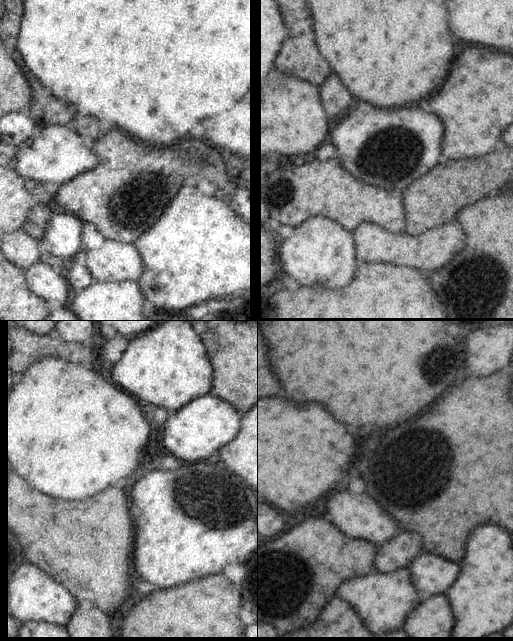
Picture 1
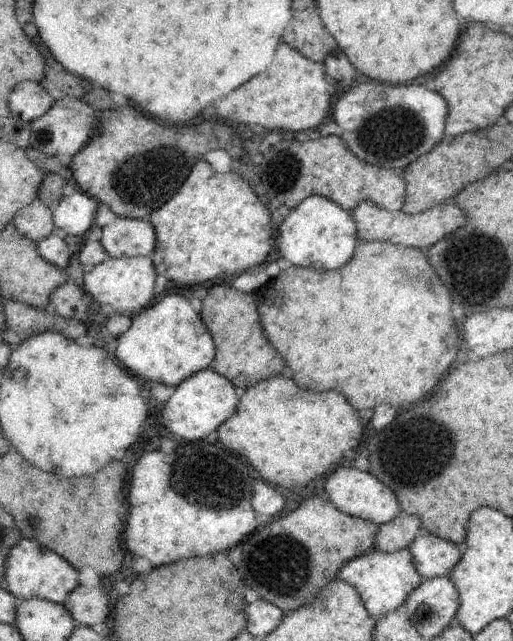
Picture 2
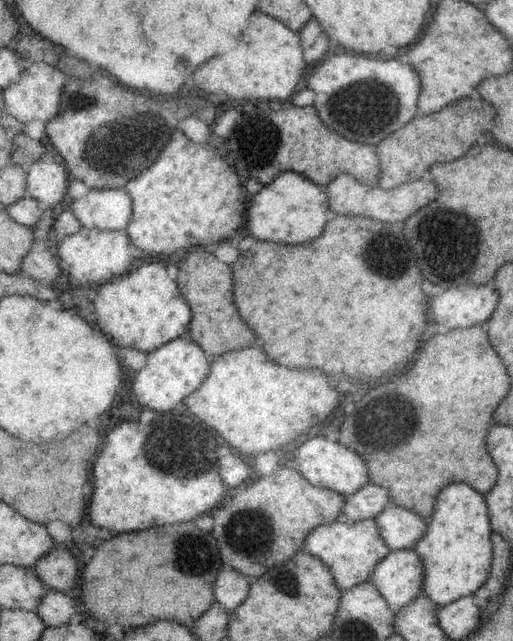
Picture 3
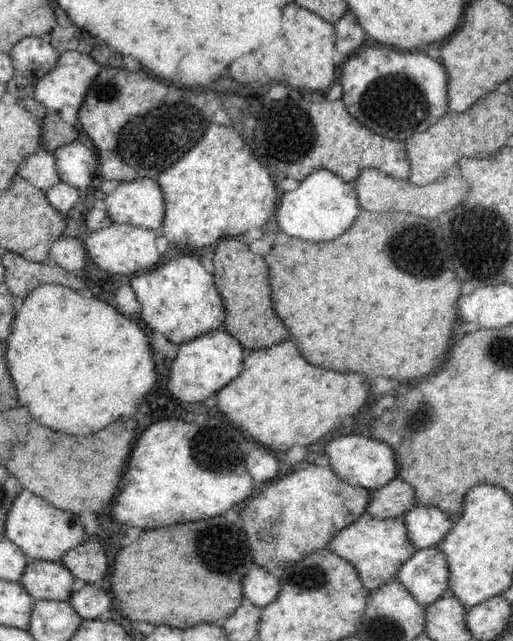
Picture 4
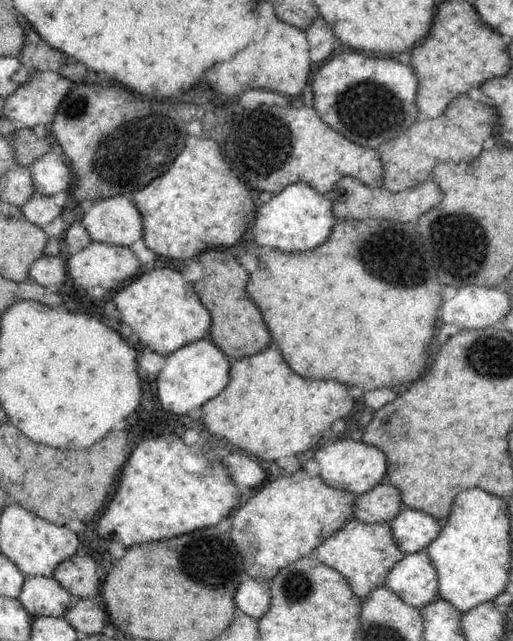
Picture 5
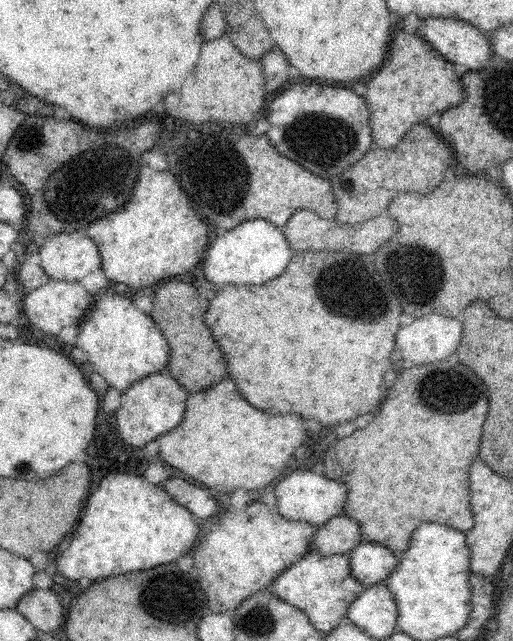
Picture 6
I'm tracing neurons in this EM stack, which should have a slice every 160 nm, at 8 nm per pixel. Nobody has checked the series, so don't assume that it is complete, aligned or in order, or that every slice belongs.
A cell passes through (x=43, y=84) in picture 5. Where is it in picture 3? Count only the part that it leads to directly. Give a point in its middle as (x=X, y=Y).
(x=39, y=96)

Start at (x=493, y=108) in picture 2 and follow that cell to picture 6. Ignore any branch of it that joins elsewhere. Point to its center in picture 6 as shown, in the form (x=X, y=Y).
(x=416, y=81)

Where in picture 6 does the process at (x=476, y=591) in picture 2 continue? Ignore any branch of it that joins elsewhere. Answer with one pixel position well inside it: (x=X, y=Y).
(x=431, y=583)

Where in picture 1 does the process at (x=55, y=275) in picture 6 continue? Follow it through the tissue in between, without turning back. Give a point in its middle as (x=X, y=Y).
(x=116, y=261)

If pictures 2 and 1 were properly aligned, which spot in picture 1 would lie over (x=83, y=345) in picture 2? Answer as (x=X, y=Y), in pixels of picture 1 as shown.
(x=73, y=363)

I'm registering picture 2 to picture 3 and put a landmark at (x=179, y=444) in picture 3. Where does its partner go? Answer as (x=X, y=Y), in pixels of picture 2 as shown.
(x=198, y=472)

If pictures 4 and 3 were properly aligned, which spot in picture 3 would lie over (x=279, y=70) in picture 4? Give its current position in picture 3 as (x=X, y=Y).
(x=233, y=74)

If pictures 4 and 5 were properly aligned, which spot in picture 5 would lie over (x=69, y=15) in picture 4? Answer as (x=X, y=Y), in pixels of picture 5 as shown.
(x=53, y=36)

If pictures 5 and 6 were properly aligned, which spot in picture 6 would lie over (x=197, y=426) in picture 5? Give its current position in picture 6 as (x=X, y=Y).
(x=172, y=462)

